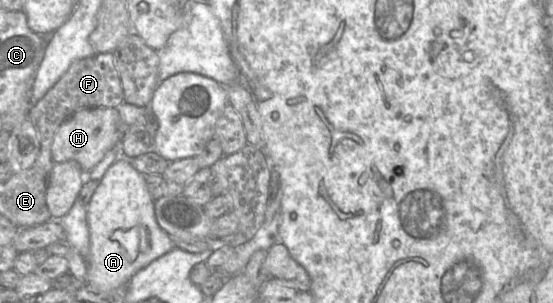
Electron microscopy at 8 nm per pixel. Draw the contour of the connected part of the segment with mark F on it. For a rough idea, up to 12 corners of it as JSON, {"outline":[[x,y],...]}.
{"outline":[[112,53],[71,63],[28,117],[49,175],[56,131],[71,114],[124,103]]}

